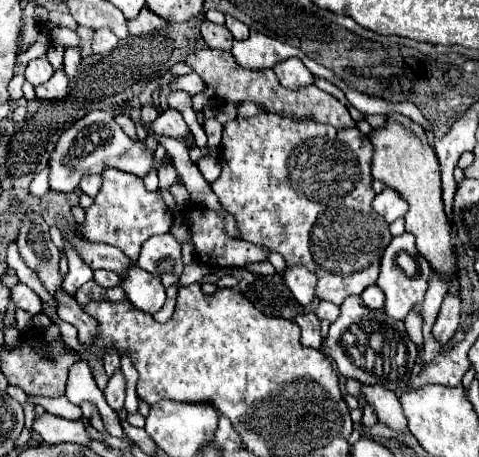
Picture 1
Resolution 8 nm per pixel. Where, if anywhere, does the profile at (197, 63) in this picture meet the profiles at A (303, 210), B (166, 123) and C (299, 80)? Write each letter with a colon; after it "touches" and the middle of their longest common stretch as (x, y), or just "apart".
A: touches (307, 118)
B: apart
C: touches (286, 87)

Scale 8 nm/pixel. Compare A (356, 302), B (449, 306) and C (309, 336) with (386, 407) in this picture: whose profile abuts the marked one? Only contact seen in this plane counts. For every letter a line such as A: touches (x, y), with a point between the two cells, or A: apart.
A: touches (380, 386)
B: apart
C: apart

